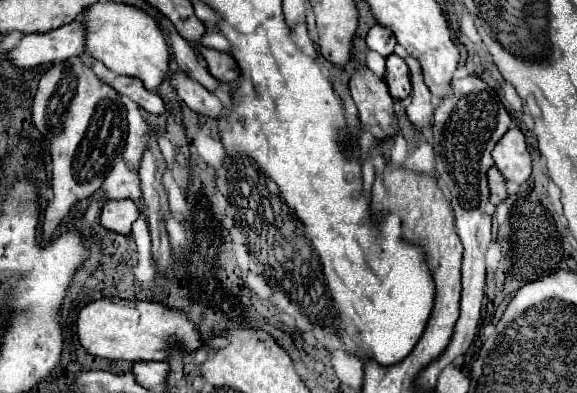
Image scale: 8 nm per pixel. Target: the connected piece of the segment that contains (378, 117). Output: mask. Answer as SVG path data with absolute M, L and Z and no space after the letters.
M358 67L350 77L350 91L360 113L362 129L372 133L376 139L392 137L396 133L392 127L394 99L390 97L386 83L368 67Z

